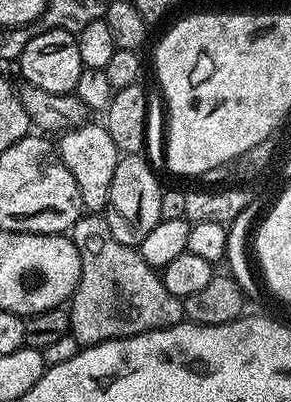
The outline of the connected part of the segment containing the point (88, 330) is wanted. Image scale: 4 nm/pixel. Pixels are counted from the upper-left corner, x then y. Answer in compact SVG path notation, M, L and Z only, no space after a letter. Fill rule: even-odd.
M95 212L84 213L69 231L69 237L79 249L81 276L69 299L71 332L80 347L95 346L98 342L108 342L114 338L128 338L134 334L144 334L150 330L169 330L184 321L183 304L165 288L156 267L145 264L145 260L133 246L121 244L113 232L109 232L106 217Z

